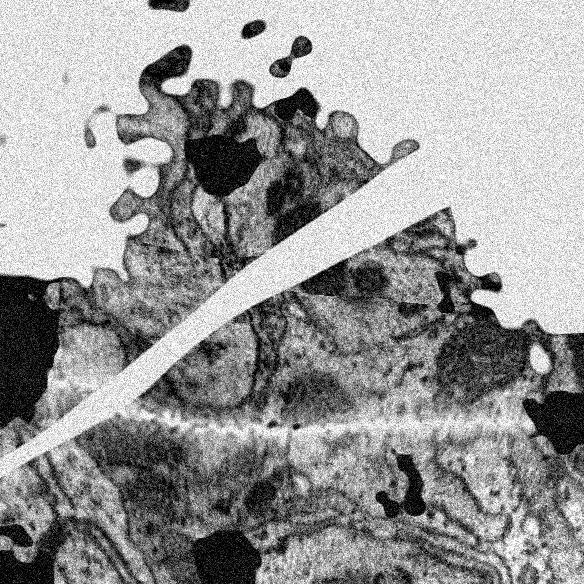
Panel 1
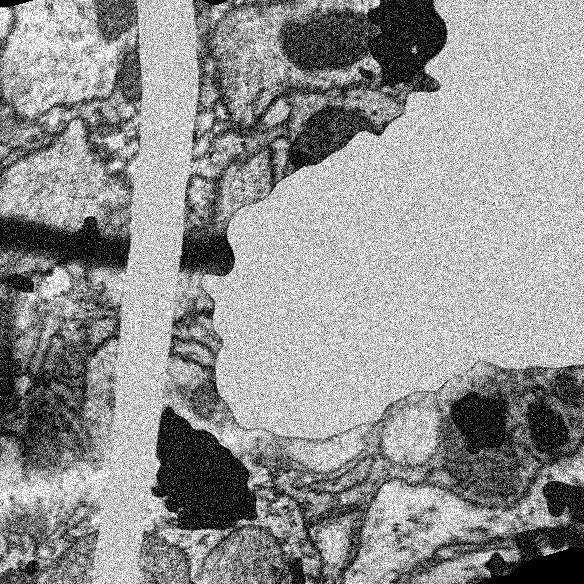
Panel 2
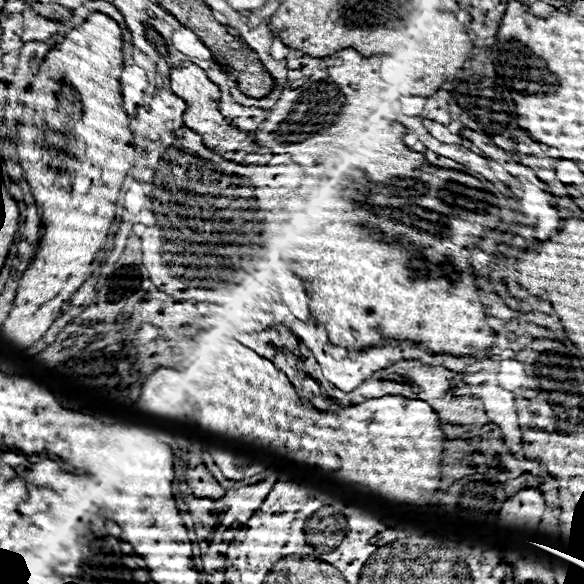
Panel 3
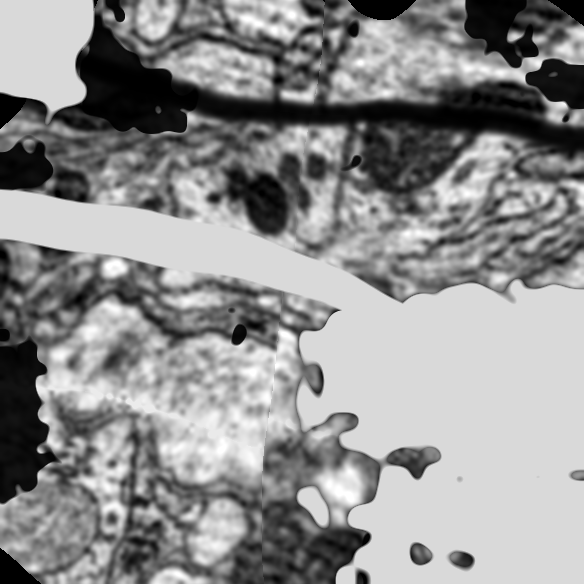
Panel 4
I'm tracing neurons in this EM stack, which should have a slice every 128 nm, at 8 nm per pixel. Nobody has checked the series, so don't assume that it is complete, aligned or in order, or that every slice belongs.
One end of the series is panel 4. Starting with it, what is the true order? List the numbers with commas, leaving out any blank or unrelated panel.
4, 1, 2, 3

